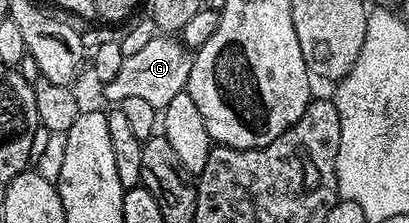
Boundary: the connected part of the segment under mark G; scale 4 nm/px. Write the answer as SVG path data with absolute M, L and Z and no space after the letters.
M155 36L134 56L125 58L122 68L118 68L118 76L103 83L102 90L112 104L138 96L158 112L163 111L164 106L174 100L174 96L185 93L193 57L193 51L179 37Z

